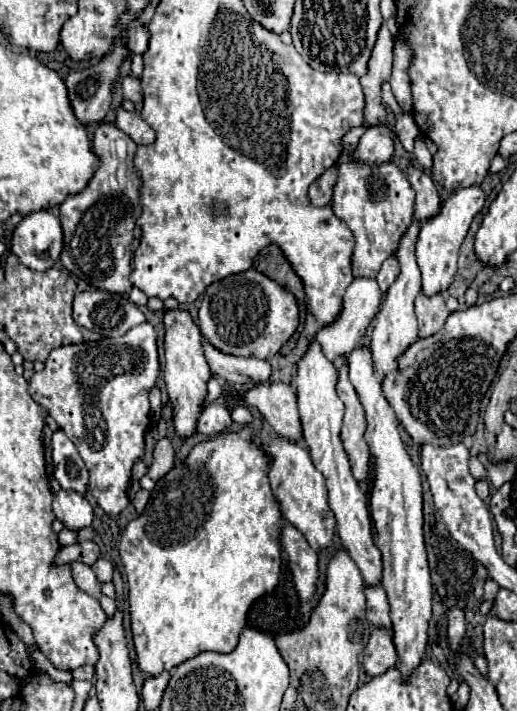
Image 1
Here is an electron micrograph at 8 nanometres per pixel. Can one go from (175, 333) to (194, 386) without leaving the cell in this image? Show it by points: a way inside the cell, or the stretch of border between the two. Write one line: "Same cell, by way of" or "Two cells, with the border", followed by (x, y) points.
Same cell, by way of (187, 360)

